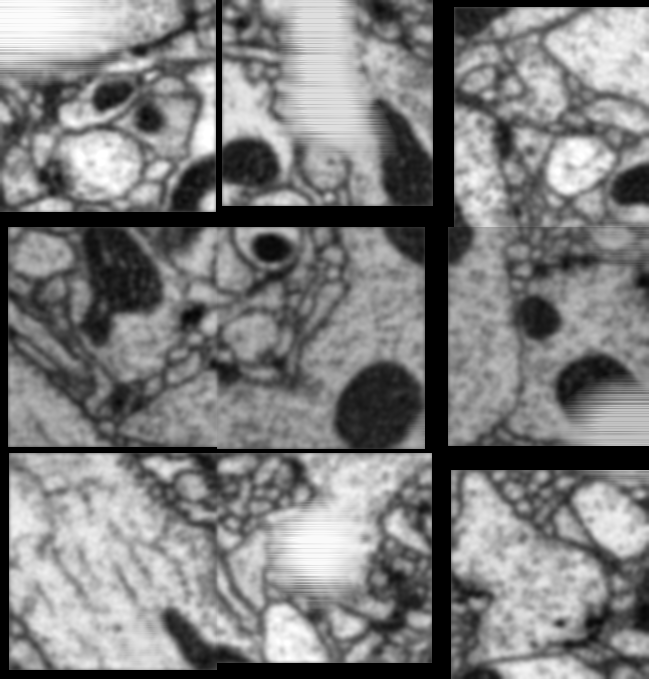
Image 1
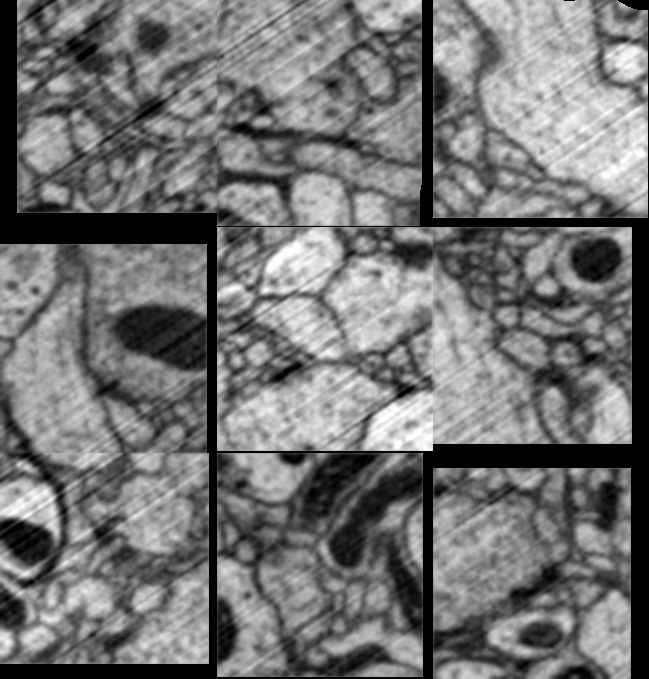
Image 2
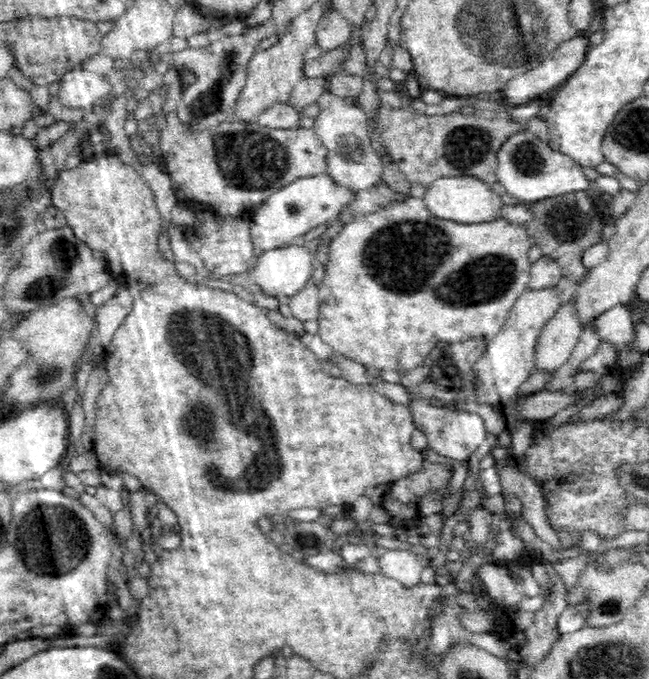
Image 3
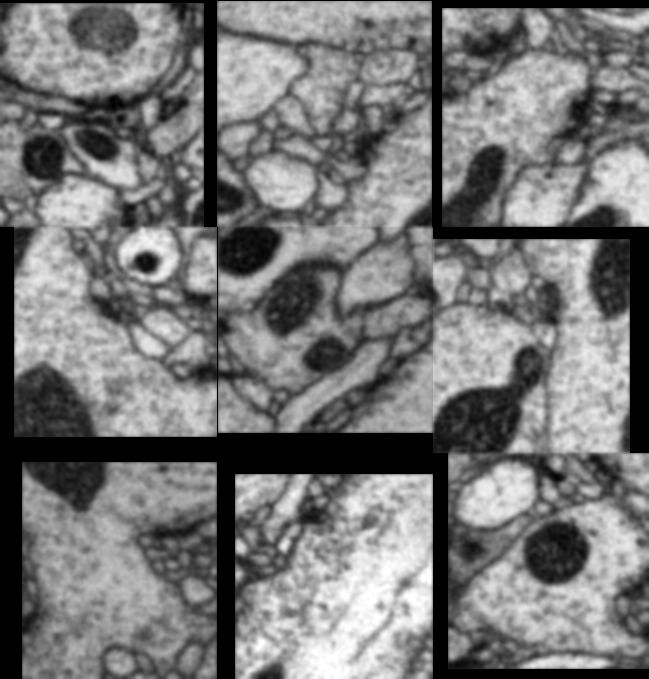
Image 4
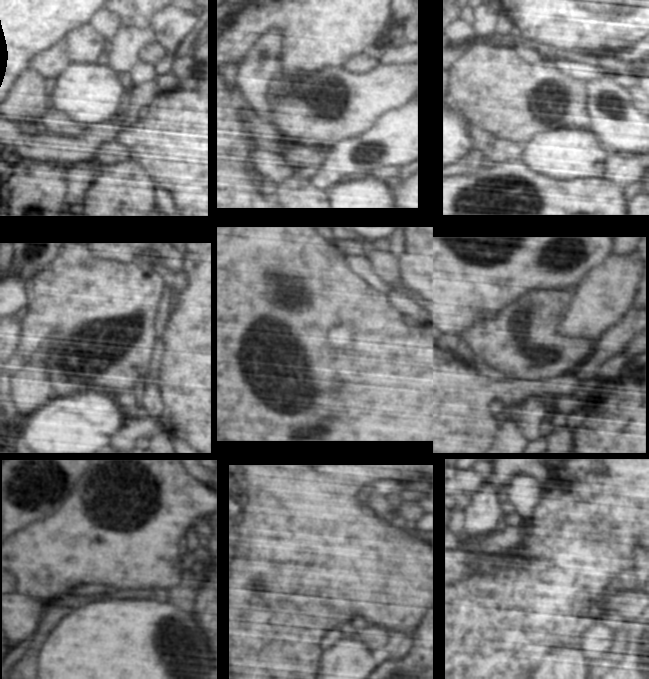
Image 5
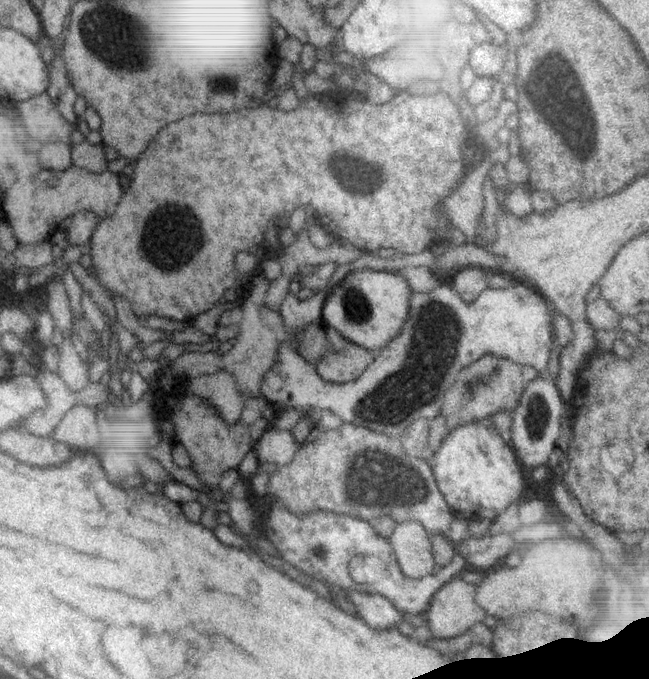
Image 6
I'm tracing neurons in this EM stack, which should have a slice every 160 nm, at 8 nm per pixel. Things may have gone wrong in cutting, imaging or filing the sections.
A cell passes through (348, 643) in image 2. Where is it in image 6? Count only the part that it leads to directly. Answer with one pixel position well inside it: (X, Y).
(442, 333)

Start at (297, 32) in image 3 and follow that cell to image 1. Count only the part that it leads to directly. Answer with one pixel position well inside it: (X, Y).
(405, 366)

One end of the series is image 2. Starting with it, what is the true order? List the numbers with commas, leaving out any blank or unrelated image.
2, 6, 1, 4, 5, 3

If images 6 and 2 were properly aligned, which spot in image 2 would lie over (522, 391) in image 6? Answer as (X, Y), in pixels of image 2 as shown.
(550, 643)

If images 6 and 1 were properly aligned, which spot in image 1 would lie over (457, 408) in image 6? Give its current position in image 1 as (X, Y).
(156, 167)

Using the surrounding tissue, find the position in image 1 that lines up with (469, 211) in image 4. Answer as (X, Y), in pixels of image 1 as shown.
(394, 154)

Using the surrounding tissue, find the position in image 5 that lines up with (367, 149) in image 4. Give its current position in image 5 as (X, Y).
(186, 74)

